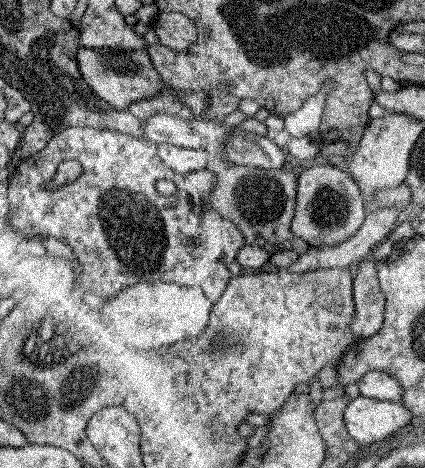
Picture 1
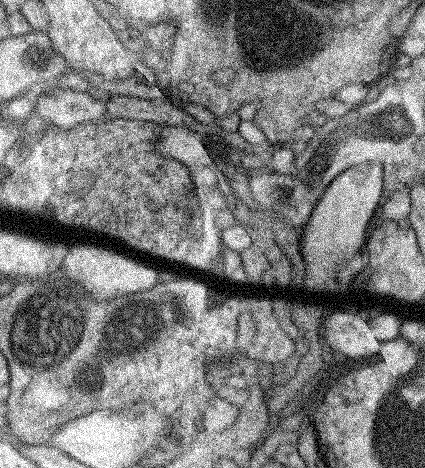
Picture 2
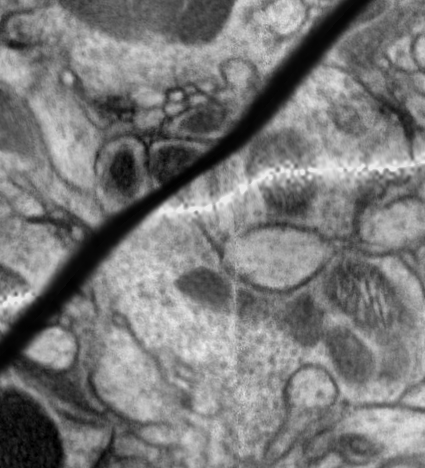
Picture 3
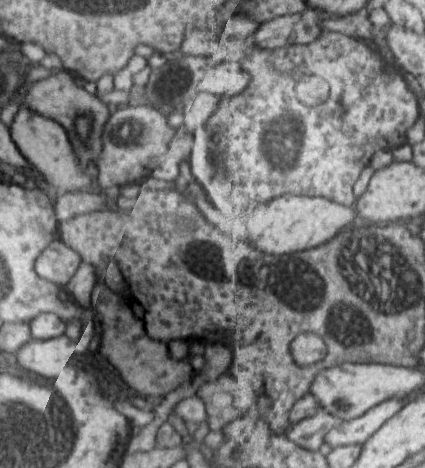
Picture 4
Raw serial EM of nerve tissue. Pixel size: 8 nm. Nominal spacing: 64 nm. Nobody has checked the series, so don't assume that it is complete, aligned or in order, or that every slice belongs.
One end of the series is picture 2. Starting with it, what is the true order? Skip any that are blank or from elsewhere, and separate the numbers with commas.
2, 4, 3, 1

